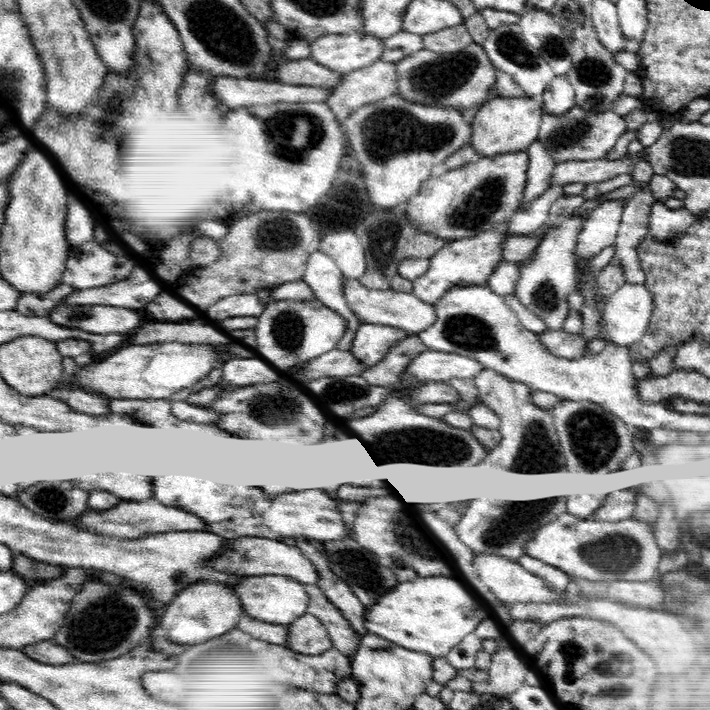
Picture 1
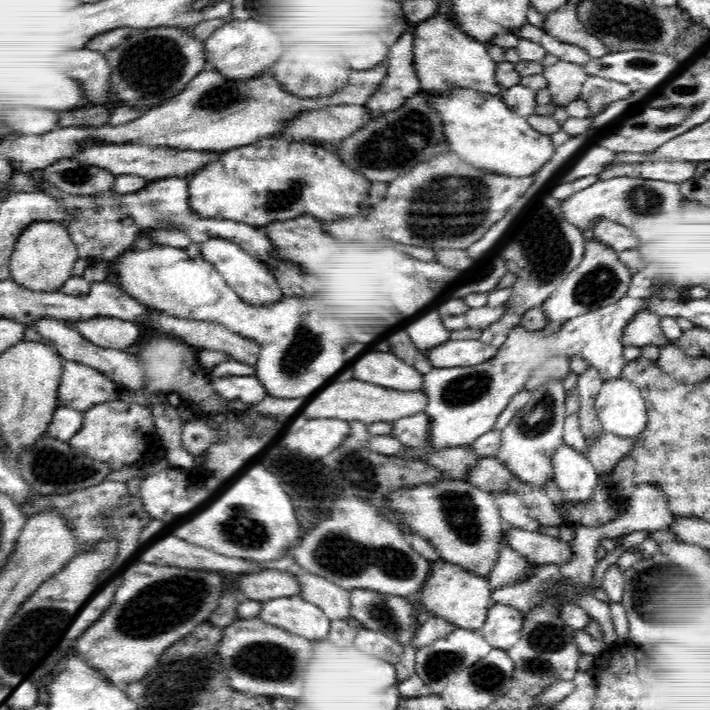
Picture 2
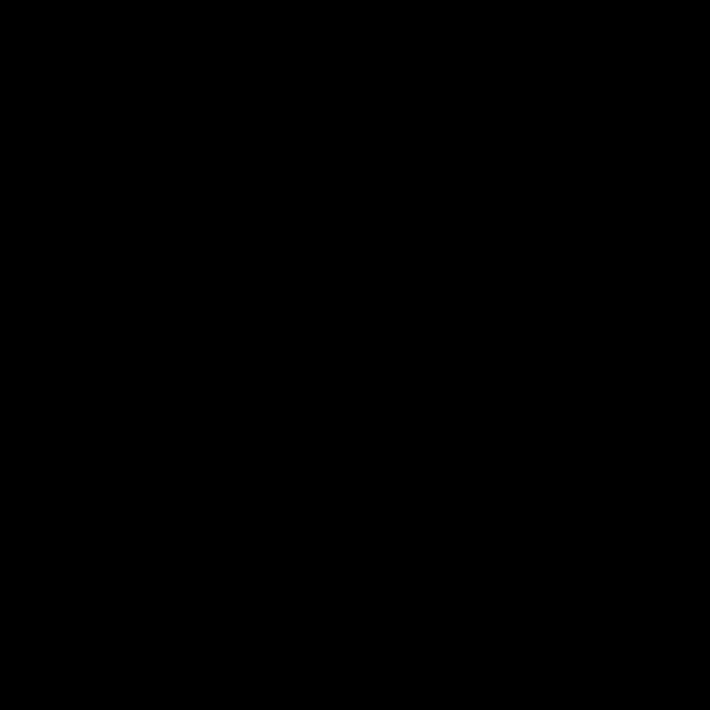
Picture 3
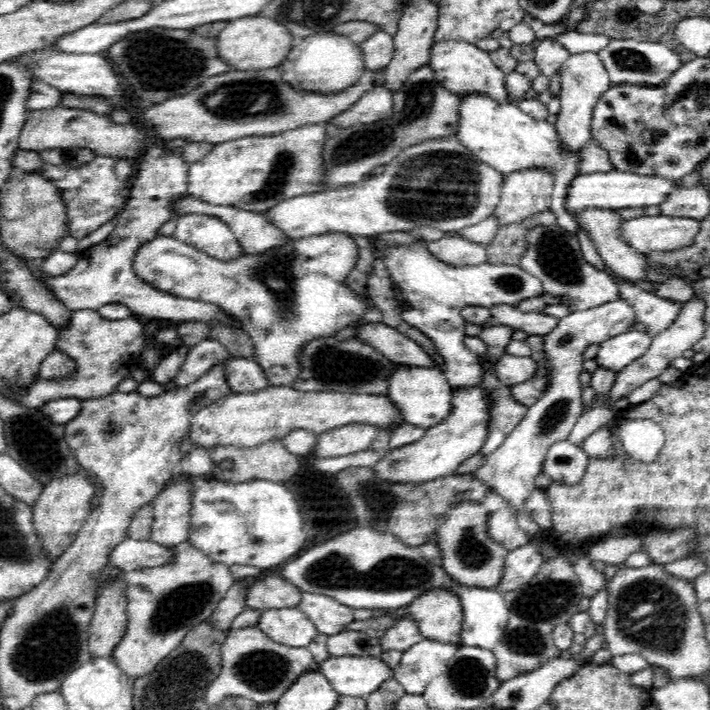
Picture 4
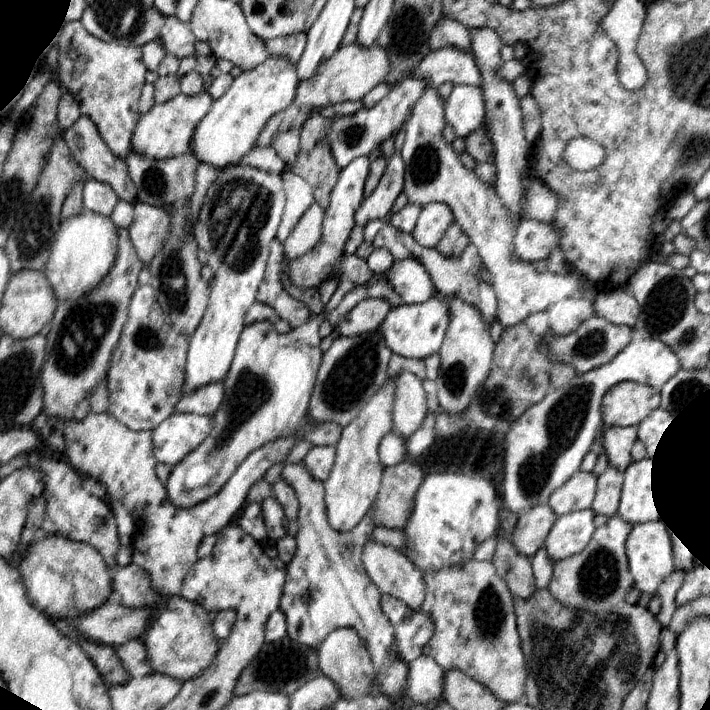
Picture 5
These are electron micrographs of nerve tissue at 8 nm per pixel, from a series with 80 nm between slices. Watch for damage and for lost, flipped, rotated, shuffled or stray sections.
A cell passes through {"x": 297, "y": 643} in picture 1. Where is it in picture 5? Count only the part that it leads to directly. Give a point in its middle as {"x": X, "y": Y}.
{"x": 99, "y": 196}

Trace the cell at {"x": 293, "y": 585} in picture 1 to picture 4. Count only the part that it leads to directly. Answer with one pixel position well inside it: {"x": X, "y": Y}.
{"x": 322, "y": 63}

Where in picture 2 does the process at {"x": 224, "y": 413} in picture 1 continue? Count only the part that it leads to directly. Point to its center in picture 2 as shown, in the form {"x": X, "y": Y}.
{"x": 307, "y": 244}

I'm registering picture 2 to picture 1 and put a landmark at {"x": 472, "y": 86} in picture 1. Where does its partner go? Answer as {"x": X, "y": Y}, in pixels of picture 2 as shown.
{"x": 411, "y": 614}

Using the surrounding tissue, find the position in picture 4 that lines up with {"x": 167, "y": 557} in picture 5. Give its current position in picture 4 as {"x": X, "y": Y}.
{"x": 93, "y": 279}

